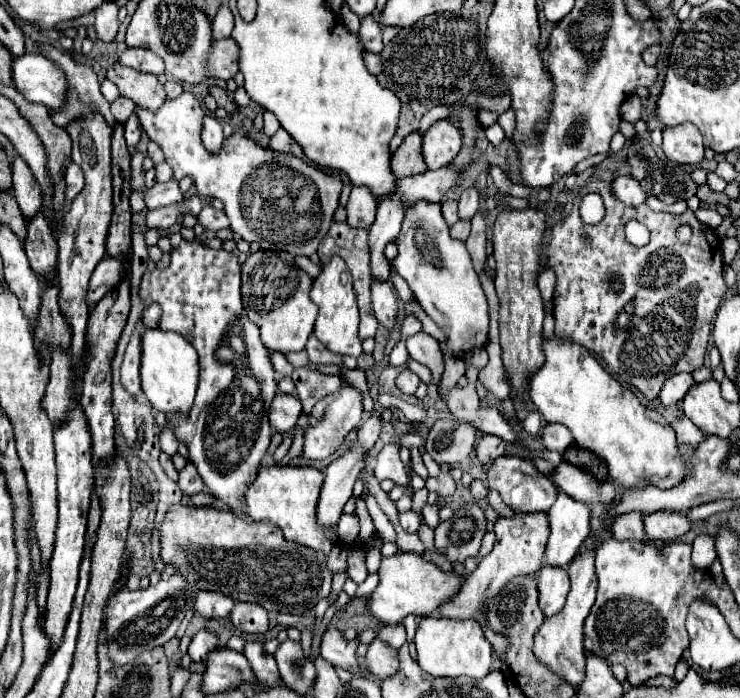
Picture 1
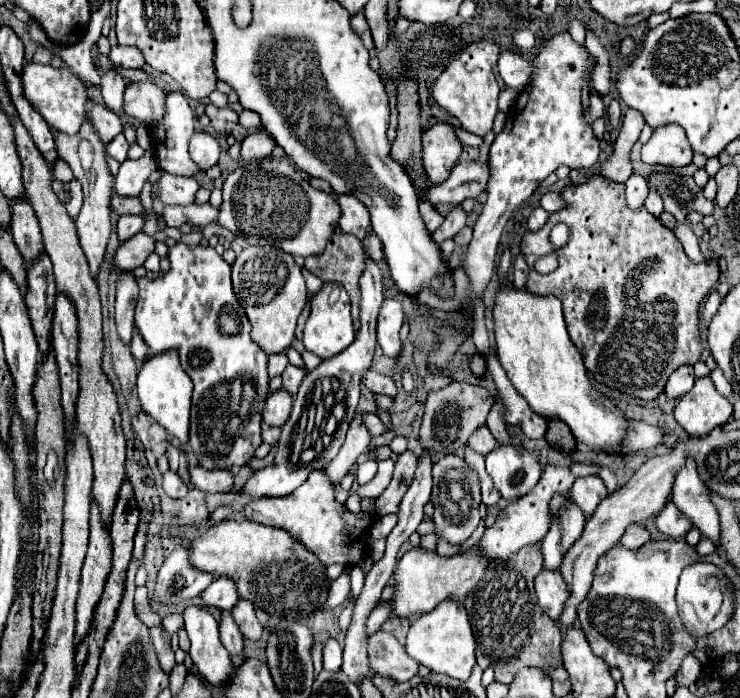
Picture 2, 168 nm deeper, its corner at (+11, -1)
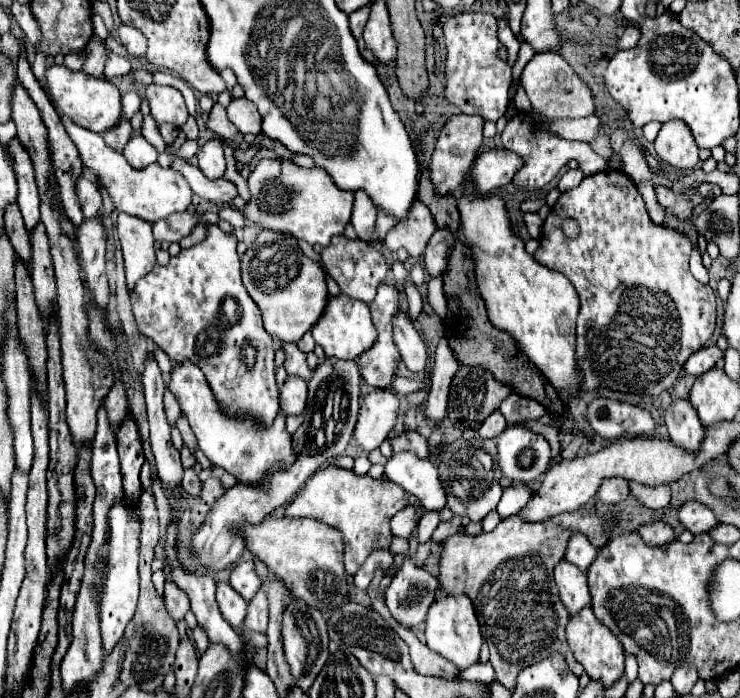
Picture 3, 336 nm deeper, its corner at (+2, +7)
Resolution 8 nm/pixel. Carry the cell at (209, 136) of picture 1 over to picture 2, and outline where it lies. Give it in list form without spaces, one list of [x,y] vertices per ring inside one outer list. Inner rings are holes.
[[[194,132],[190,138],[190,156],[200,166],[200,170],[208,170],[218,162],[220,146],[216,138],[208,132]]]

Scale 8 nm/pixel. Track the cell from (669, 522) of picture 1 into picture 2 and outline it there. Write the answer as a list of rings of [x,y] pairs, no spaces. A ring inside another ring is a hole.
[[[668,502],[656,516],[656,528],[668,538],[682,538],[692,526],[688,524],[688,520],[684,520],[684,514],[672,502]]]

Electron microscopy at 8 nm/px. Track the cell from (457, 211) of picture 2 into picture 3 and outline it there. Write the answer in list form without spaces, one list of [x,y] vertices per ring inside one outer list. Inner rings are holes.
[[[435,232],[423,252],[425,270],[431,278],[445,270],[445,248],[449,248],[449,236],[445,236],[445,232]]]

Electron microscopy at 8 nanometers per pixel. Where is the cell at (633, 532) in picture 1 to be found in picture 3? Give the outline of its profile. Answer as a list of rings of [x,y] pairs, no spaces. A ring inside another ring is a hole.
[[[651,522],[651,524],[643,524],[639,526],[637,530],[641,534],[641,538],[649,544],[649,546],[667,546],[669,542],[673,542],[677,536],[675,536],[675,530],[665,524],[665,522]]]

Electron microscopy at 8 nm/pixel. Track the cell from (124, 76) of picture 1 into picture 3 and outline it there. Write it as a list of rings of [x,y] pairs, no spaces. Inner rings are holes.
[[[149,84],[147,86],[147,98],[151,106],[151,116],[155,122],[171,122],[177,128],[181,128],[187,118],[187,106],[179,90],[173,86],[159,86],[159,84]]]

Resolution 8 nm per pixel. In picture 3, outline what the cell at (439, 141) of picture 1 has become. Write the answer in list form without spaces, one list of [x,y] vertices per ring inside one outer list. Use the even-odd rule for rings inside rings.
[[[457,114],[457,116],[451,116],[447,120],[447,124],[443,126],[443,130],[439,134],[439,140],[437,140],[437,146],[435,146],[435,152],[431,156],[431,164],[429,164],[431,182],[435,186],[437,196],[459,192],[467,170],[471,168],[473,160],[479,154],[479,148],[481,148],[481,142],[483,142],[483,122],[485,120],[481,116],[475,116],[475,114],[473,116]]]

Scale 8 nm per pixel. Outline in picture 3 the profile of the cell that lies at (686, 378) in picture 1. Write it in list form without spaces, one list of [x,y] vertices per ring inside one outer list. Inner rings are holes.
[[[713,344],[713,346],[705,346],[701,350],[697,350],[693,356],[689,356],[687,364],[685,364],[685,372],[693,374],[693,376],[701,376],[703,372],[715,368],[715,362],[723,358],[723,352]]]

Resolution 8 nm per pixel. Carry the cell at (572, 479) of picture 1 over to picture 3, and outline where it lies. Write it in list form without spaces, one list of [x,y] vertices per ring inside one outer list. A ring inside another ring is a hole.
[[[609,478],[603,480],[601,488],[597,490],[597,498],[603,504],[619,504],[629,496],[629,480],[625,478]]]

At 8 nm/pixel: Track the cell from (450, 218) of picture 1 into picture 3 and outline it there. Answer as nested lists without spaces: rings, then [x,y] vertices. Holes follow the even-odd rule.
[[[415,200],[405,222],[397,222],[385,236],[385,246],[393,252],[405,248],[409,256],[417,258],[425,252],[425,246],[435,230],[437,226],[433,224],[433,216],[429,208],[425,208],[425,204]]]

